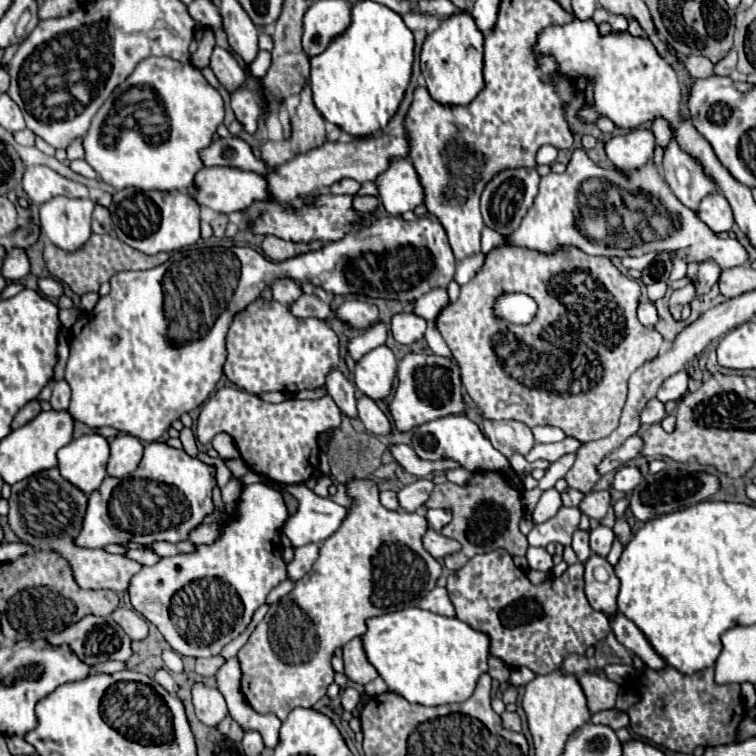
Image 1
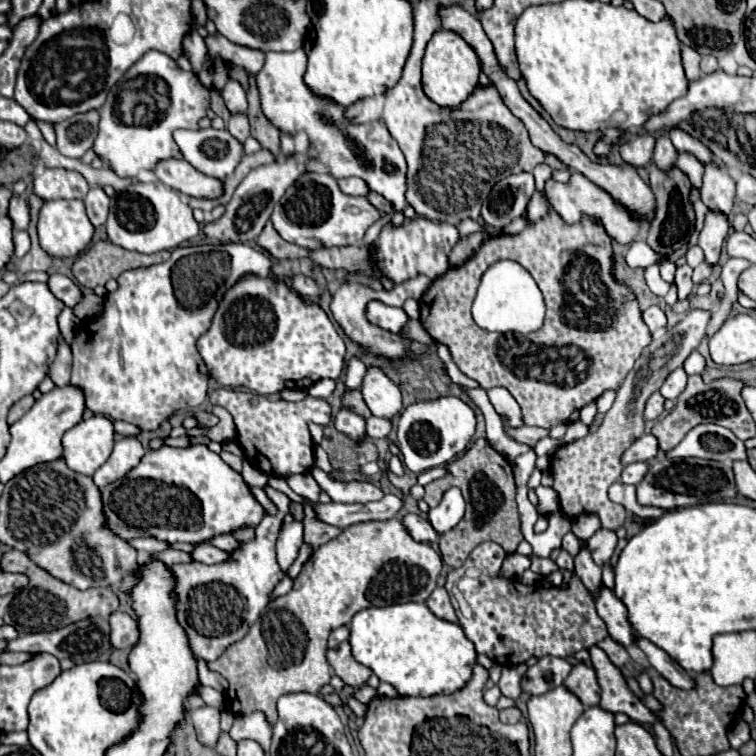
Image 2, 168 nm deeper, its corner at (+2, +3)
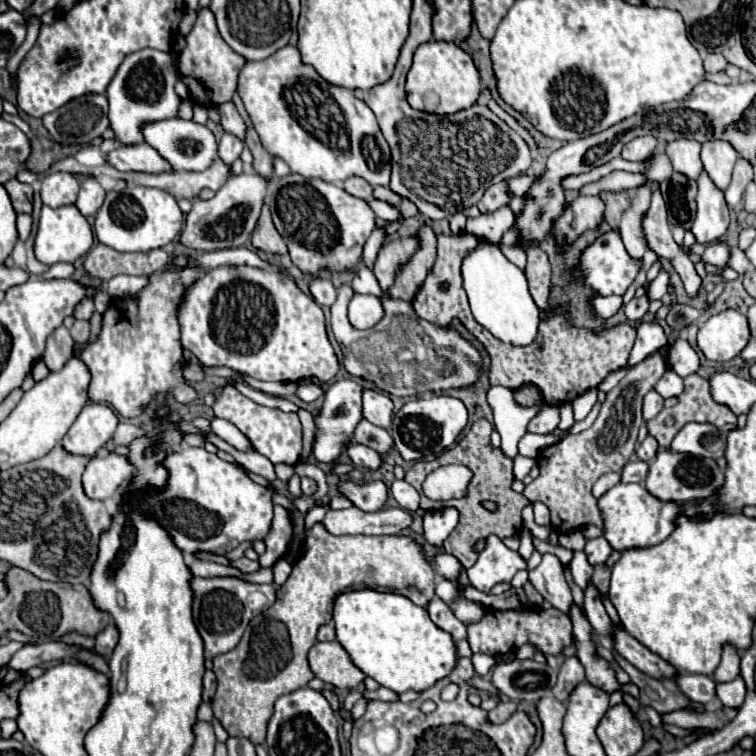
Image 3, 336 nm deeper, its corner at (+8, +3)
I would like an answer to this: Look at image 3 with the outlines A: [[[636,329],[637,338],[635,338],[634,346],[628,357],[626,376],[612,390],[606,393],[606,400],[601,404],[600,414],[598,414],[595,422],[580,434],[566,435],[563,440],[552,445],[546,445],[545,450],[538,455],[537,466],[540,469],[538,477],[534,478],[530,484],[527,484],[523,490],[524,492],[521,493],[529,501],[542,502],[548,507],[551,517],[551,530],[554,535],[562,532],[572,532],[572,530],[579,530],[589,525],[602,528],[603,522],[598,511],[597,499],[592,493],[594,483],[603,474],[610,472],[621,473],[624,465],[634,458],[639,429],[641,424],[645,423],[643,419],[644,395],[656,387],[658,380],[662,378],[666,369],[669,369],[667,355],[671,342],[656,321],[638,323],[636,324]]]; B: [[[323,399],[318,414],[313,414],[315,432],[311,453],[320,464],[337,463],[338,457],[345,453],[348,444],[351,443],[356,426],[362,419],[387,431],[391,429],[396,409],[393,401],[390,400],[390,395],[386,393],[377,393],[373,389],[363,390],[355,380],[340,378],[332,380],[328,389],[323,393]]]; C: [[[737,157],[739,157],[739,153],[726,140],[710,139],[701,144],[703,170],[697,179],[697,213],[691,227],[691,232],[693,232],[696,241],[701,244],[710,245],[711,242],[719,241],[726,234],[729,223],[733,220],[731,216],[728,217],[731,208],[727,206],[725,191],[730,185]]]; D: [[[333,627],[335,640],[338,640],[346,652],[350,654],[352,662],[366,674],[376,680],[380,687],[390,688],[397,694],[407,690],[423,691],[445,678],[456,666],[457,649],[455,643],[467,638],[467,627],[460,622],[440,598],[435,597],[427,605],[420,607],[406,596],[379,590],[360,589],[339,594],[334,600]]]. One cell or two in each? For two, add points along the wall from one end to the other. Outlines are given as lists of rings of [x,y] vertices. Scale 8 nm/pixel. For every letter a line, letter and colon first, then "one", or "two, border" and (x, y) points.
A: two, border (668, 345), (664, 345), (641, 362), (627, 369)
B: two, border (363, 390), (362, 414), (364, 418)
C: two, border (703, 168), (709, 175), (709, 178), (724, 191)
D: two, border (427, 607), (426, 610), (429, 617), (455, 642)

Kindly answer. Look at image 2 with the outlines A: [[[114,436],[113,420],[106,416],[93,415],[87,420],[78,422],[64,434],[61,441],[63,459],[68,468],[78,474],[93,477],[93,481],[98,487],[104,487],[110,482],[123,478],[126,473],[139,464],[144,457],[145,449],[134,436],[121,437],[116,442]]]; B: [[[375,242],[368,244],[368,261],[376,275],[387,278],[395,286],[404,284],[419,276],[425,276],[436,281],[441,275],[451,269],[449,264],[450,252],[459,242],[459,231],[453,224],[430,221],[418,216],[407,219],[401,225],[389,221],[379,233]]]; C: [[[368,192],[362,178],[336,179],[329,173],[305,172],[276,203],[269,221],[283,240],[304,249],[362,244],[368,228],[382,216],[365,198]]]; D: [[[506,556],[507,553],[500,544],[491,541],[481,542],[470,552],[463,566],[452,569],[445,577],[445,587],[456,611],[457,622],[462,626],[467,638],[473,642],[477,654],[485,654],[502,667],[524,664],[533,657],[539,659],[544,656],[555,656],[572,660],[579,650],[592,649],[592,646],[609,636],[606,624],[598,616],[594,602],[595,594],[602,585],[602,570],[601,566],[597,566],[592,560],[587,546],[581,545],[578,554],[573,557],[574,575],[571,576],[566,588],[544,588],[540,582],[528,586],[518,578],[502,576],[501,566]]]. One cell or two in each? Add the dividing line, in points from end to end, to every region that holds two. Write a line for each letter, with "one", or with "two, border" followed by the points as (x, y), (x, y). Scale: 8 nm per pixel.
A: two, border (115, 442), (111, 454), (93, 476)
B: one
C: two, border (337, 179), (337, 185), (345, 193), (364, 197)
D: two, border (575, 572), (583, 585), (594, 595)

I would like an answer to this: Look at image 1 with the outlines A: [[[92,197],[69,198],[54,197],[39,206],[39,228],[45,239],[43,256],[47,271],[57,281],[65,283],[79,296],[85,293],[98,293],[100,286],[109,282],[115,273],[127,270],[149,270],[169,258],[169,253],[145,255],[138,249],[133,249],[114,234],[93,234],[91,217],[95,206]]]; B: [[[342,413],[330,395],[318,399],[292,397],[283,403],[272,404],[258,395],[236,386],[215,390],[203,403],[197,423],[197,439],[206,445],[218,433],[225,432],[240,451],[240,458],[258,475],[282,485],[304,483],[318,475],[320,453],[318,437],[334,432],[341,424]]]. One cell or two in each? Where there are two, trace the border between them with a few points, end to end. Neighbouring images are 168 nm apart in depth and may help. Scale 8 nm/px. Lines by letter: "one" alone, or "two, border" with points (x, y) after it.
A: two, border (92, 233), (84, 244), (73, 251), (66, 251), (50, 240), (45, 239)
B: one

